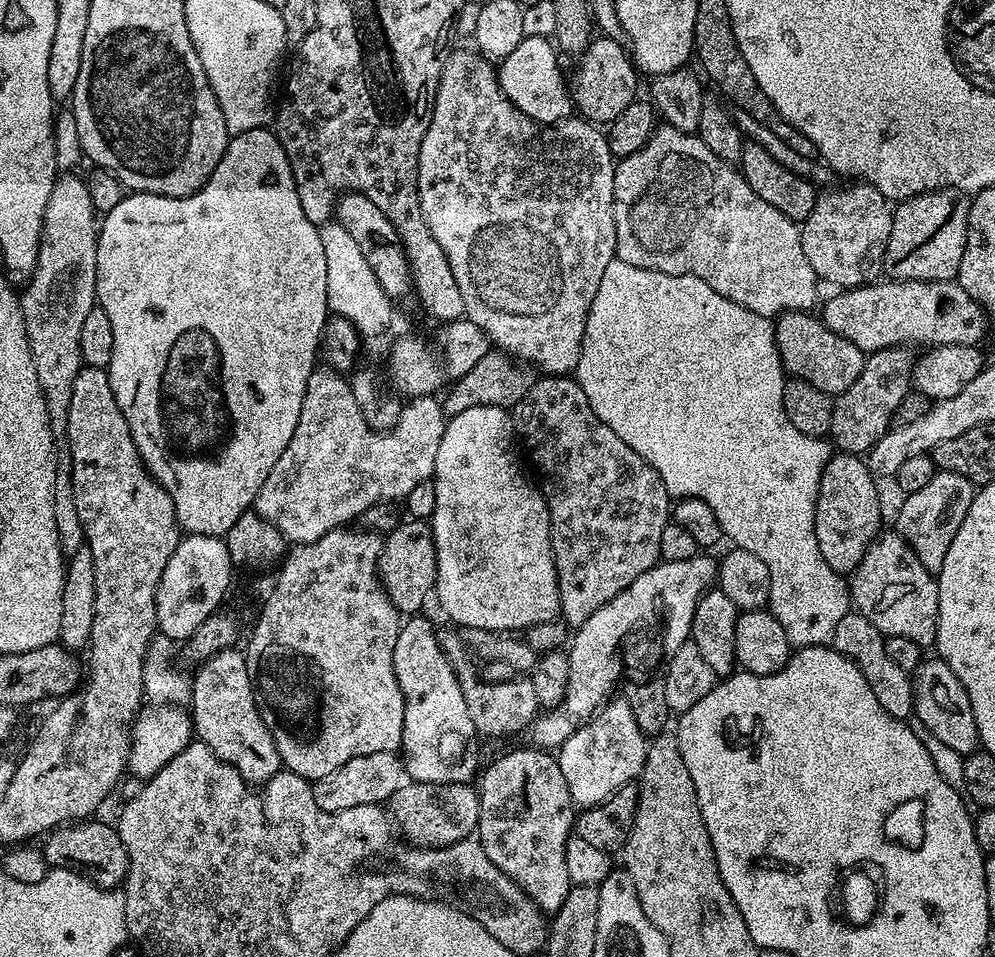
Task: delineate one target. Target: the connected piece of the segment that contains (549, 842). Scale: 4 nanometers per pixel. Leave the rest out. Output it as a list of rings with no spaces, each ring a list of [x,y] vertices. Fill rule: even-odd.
[[[540,746],[516,748],[500,756],[479,777],[480,823],[478,839],[486,850],[486,858],[494,862],[536,903],[545,914],[554,914],[566,902],[566,894],[573,888],[570,870],[566,868],[568,837],[574,832],[574,805],[566,778],[562,778],[560,761],[551,751]]]

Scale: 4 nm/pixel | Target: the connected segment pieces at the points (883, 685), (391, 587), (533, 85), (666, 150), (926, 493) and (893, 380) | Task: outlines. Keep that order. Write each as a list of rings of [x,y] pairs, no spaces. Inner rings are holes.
[[[850,610],[838,622],[831,647],[841,652],[847,660],[855,662],[858,670],[862,670],[862,678],[866,678],[870,690],[874,690],[874,698],[878,698],[878,702],[888,714],[893,716],[895,720],[907,721],[914,712],[912,676],[886,655],[884,638],[885,636],[874,626],[874,622],[866,619],[861,612]]]
[[[405,519],[394,531],[383,537],[384,545],[376,571],[392,605],[401,614],[416,614],[433,595],[436,583],[436,547],[432,541],[432,526],[427,520]]]
[[[528,37],[510,55],[503,57],[498,68],[498,79],[509,100],[524,111],[531,120],[545,126],[559,124],[561,120],[571,117],[574,105],[566,87],[566,76],[560,73],[560,64],[556,61],[557,49],[551,39]]]
[[[667,126],[657,127],[651,138],[648,139],[648,145],[641,152],[623,157],[617,163],[614,186],[616,187],[616,203],[614,205],[616,259],[635,268],[645,268],[671,276],[693,276],[704,280],[728,300],[734,300],[769,318],[779,317],[785,312],[806,312],[815,309],[818,278],[814,274],[814,266],[810,266],[810,261],[806,258],[806,250],[802,250],[801,225],[797,221],[786,218],[786,214],[782,214],[782,210],[774,210],[774,206],[770,206],[770,202],[766,202],[766,198],[754,194],[754,190],[750,190],[750,186],[744,181],[743,171],[737,170],[722,158],[718,158],[714,154],[714,150],[710,150],[710,146],[706,146],[706,142],[700,140],[699,135],[680,132],[676,128]]]
[[[940,470],[937,471],[934,478],[930,478],[930,482],[926,482],[926,486],[922,486],[922,490],[914,490],[903,497],[904,505],[901,506],[900,513],[896,516],[894,528],[912,547],[914,554],[918,554],[918,562],[922,562],[922,566],[926,566],[928,572],[939,574],[942,570],[942,562],[946,562],[950,542],[954,542],[954,534],[958,534],[958,526],[962,526],[962,518],[966,518],[966,514],[970,510],[973,495],[972,481],[962,478],[962,474],[957,472]]]
[[[901,346],[871,353],[864,361],[862,374],[858,374],[858,382],[835,397],[830,440],[839,451],[867,453],[890,431],[892,415],[898,410],[902,398],[908,396],[912,383],[914,356],[908,352],[911,351]]]

